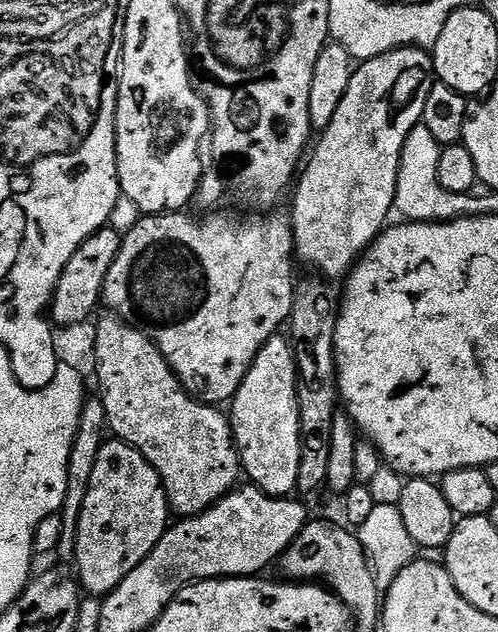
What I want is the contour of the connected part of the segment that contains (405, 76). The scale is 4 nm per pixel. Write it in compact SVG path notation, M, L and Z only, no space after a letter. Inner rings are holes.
M417 47L393 49L370 61L361 62L353 70L348 89L344 91L332 121L317 138L318 146L316 141L314 154L312 149L294 187L296 193L290 222L295 254L301 262L303 260L314 266L311 268L327 278L343 278L385 228L386 219L394 206L404 143L422 120L424 99L428 99L434 80L433 56Z

